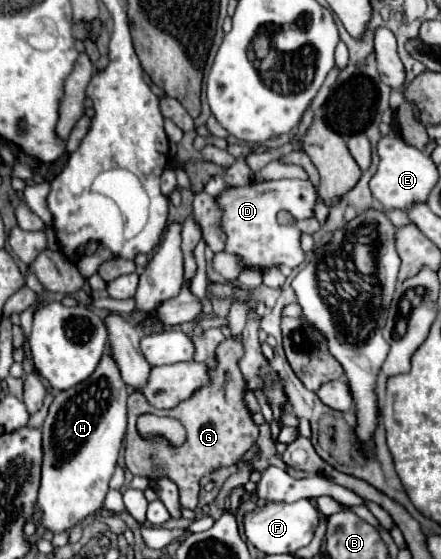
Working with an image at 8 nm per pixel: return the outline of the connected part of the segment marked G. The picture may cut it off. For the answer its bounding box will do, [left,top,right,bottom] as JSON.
[125,339,259,509]

